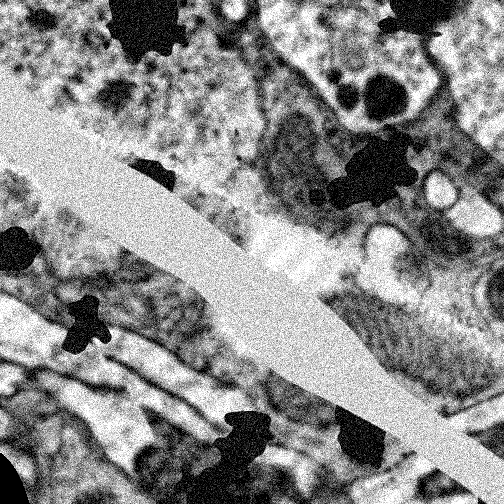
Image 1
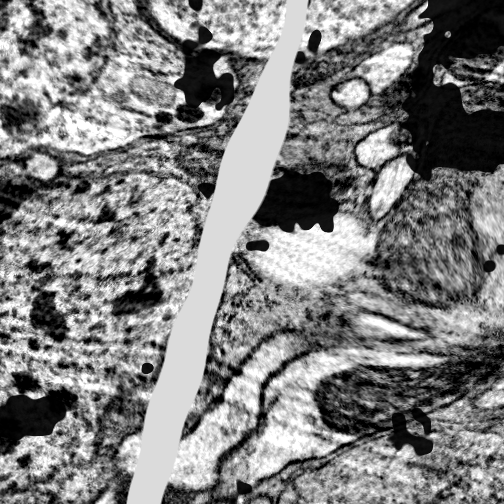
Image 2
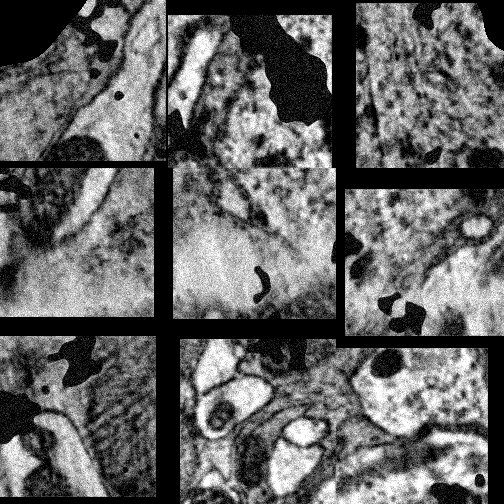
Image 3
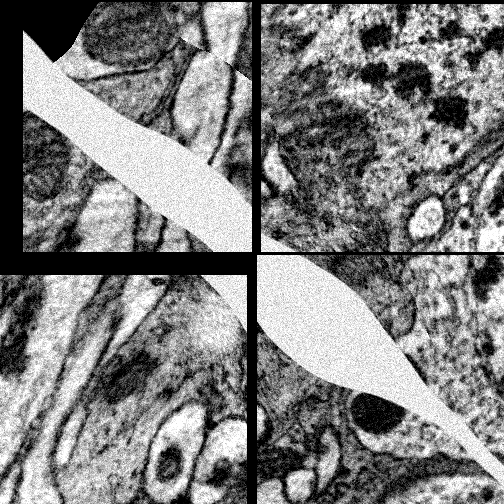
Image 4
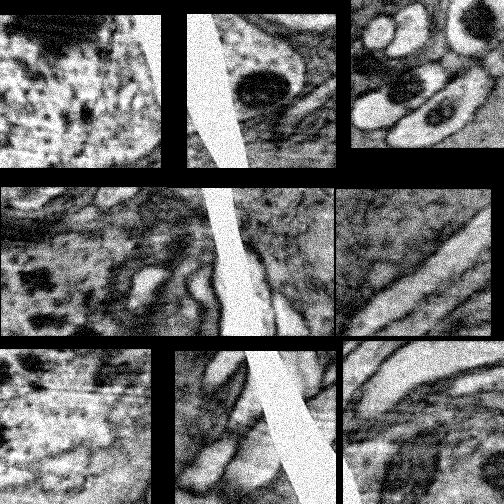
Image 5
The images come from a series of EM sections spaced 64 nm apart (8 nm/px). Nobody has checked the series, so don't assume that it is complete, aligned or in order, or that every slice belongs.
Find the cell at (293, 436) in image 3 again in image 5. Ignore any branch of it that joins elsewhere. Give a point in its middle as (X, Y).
(379, 34)

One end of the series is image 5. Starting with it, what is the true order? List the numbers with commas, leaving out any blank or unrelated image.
5, 4, 1, 2, 3

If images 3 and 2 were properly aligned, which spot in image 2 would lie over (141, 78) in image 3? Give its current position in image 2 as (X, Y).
(257, 445)

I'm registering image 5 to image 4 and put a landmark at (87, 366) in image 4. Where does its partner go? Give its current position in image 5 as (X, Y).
(433, 287)

